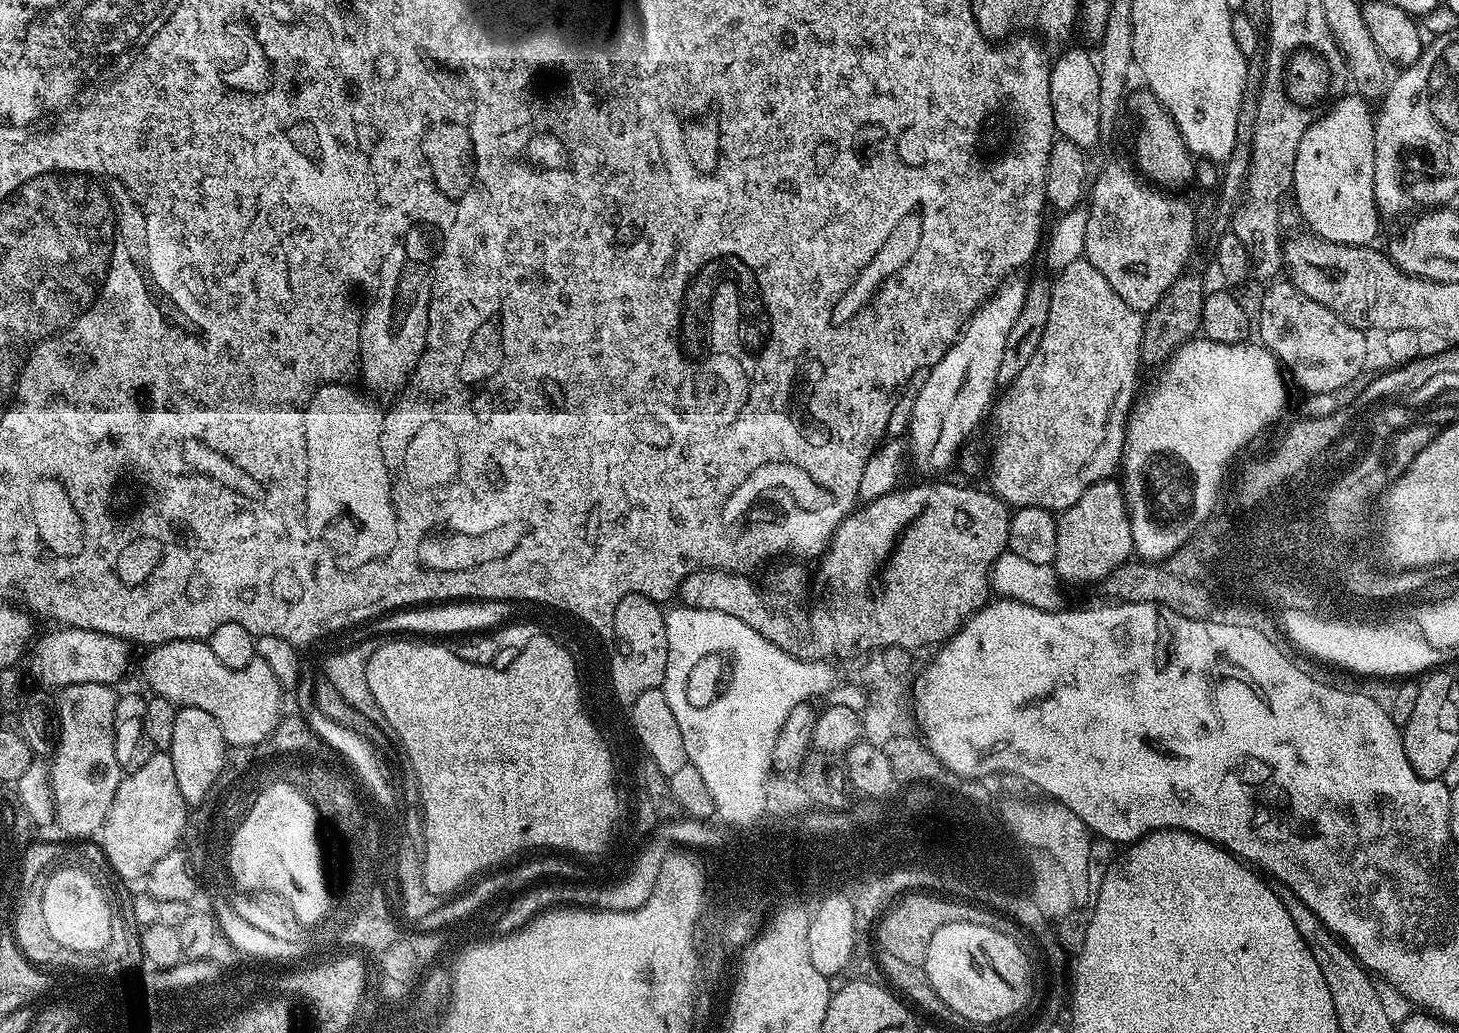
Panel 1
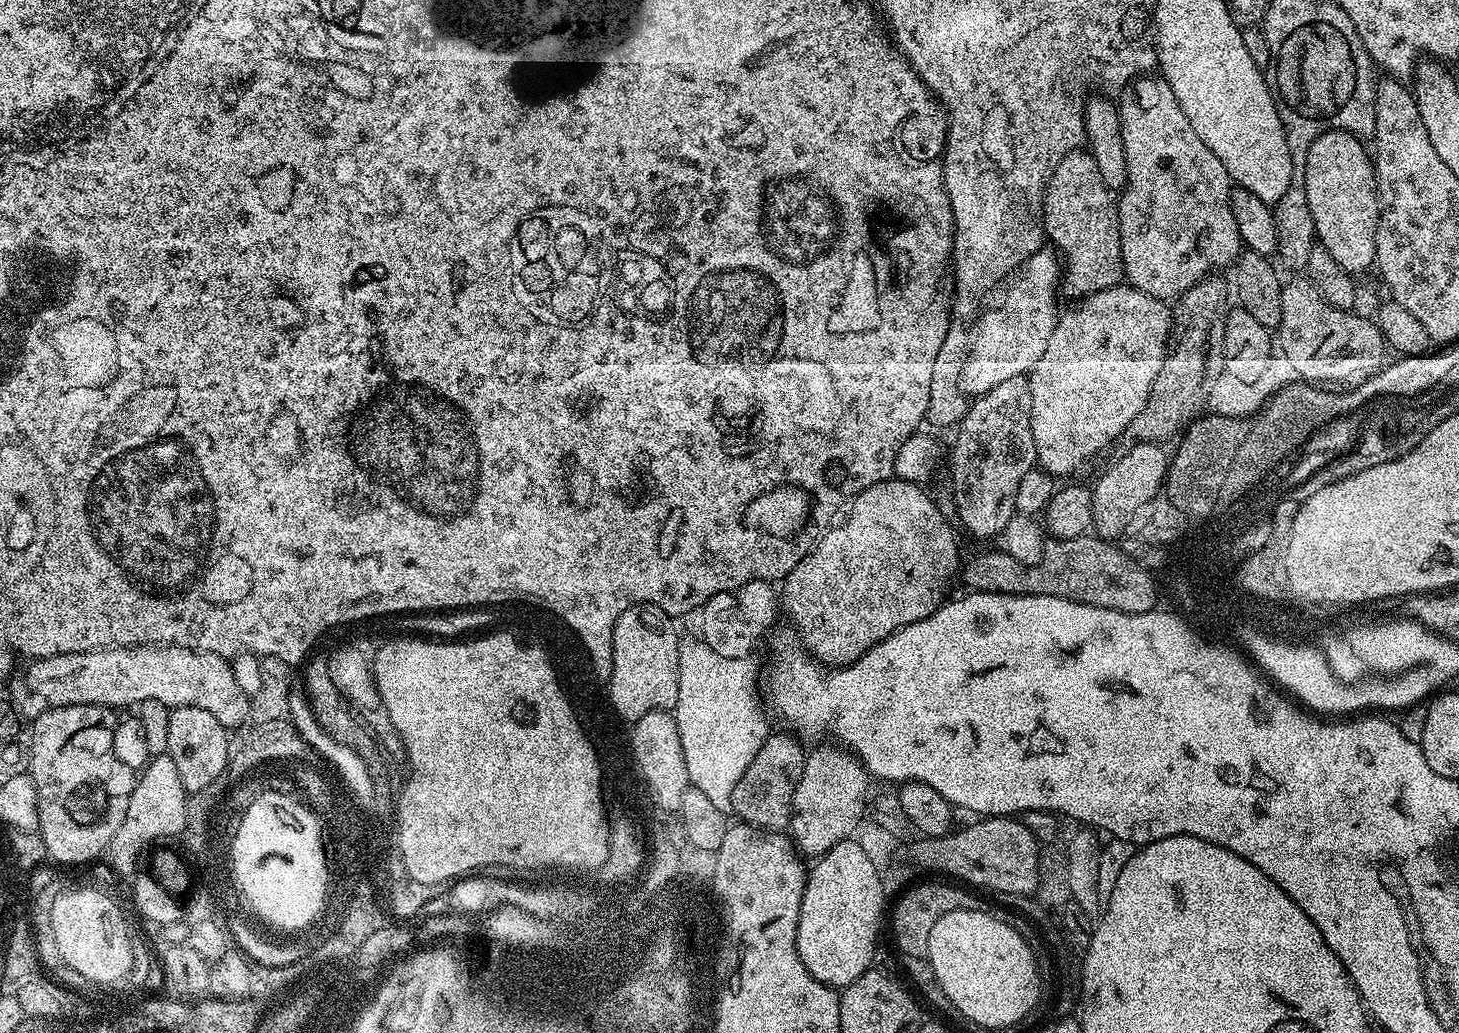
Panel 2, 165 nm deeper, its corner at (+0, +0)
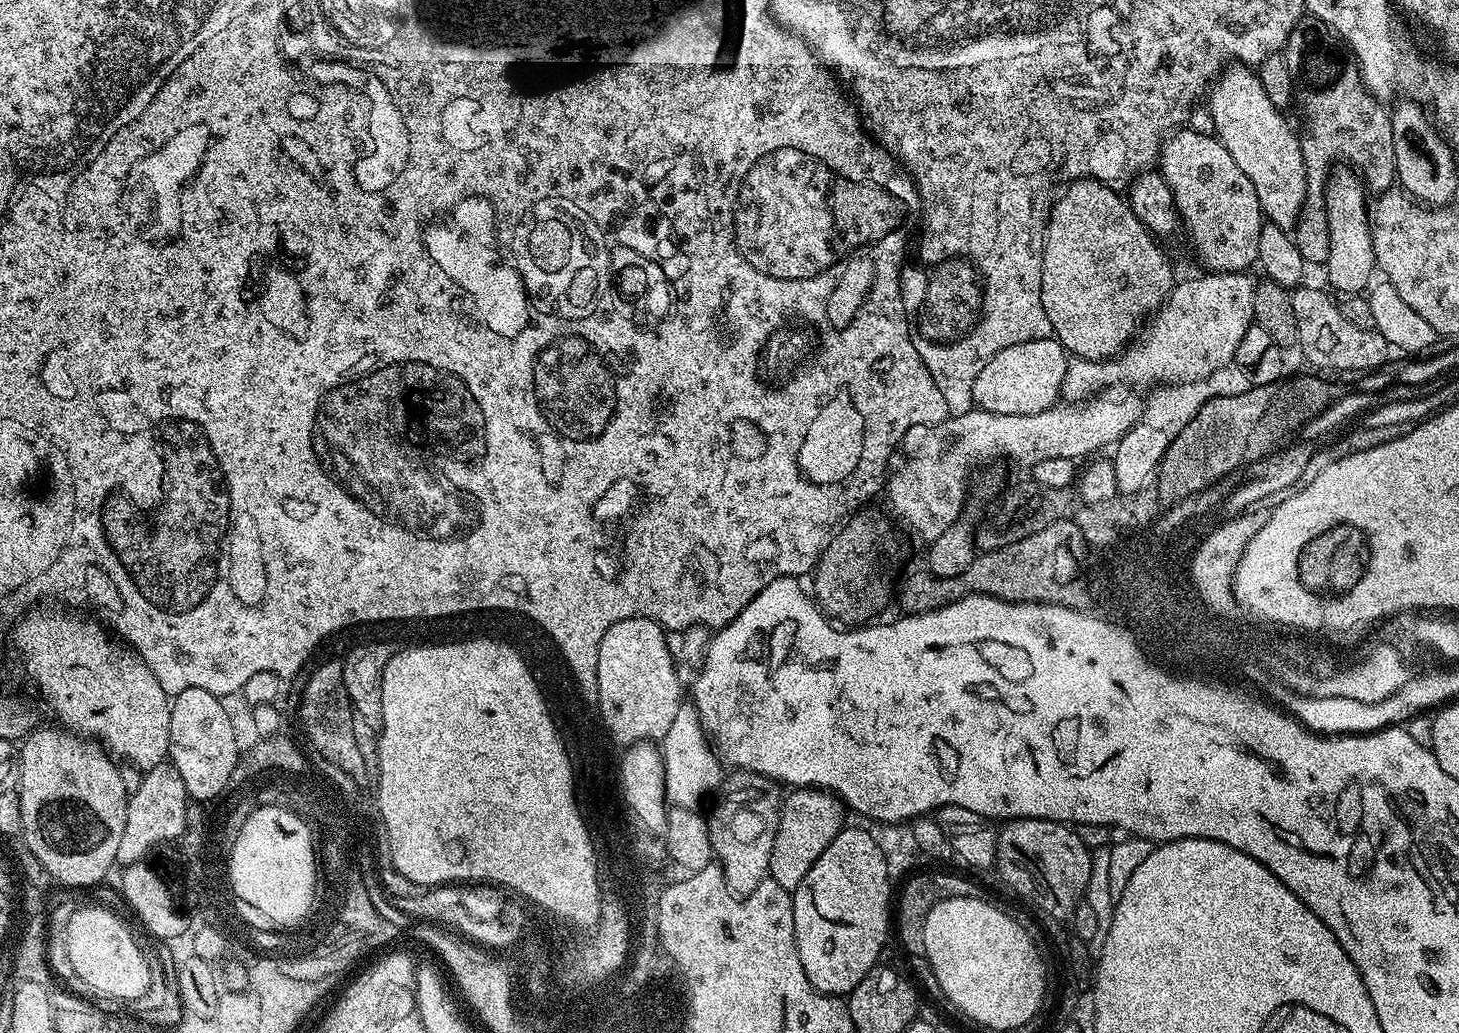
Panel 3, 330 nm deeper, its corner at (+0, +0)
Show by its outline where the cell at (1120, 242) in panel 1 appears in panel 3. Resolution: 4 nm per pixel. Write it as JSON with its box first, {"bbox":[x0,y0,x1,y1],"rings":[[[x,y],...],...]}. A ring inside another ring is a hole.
{"bbox":[1158,126,1266,273],"rings":[[[1184,126],[1179,130],[1173,131],[1171,135],[1161,143],[1160,155],[1158,157],[1158,169],[1159,168],[1159,179],[1162,181],[1163,187],[1172,191],[1172,203],[1178,213],[1179,219],[1182,221],[1182,228],[1188,231],[1188,236],[1192,239],[1193,246],[1196,247],[1197,258],[1208,267],[1205,269],[1211,270],[1213,273],[1243,272],[1251,269],[1251,264],[1255,265],[1258,260],[1258,238],[1260,237],[1260,231],[1264,228],[1266,220],[1261,213],[1258,194],[1254,190],[1254,186],[1250,180],[1246,178],[1246,174],[1242,174],[1242,170],[1238,170],[1238,162],[1234,162],[1234,158],[1230,158],[1230,152],[1226,150],[1226,146],[1222,146],[1222,142],[1217,140],[1215,135],[1208,133],[1207,136],[1204,132],[1195,132],[1192,126]]]}

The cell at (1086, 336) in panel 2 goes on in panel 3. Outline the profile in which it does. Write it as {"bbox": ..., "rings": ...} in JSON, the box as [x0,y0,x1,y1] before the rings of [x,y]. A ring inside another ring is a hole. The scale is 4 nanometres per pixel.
{"bbox":[1063,271,1257,394],"rings":[[[1247,271],[1204,275],[1208,276],[1184,280],[1181,284],[1179,281],[1147,323],[1135,333],[1131,343],[1115,358],[1073,359],[1064,375],[1063,391],[1095,394],[1117,386],[1135,386],[1137,389],[1147,384],[1160,386],[1165,379],[1191,379],[1204,376],[1217,365],[1231,365],[1242,334],[1246,334],[1254,322],[1252,311],[1257,281],[1251,280]]]}

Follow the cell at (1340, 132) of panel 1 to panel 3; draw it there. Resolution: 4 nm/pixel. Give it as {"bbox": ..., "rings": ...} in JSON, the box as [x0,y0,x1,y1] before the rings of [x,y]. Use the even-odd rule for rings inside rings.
{"bbox":[1322,166,1377,294],"rings":[[[1348,166],[1337,167],[1329,175],[1322,192],[1322,207],[1326,210],[1326,222],[1330,230],[1330,254],[1326,271],[1329,282],[1338,291],[1344,292],[1340,294],[1363,293],[1373,283],[1372,272],[1377,271],[1372,241],[1370,200],[1368,202],[1364,197],[1364,192],[1366,193],[1366,188],[1361,177]]]}

